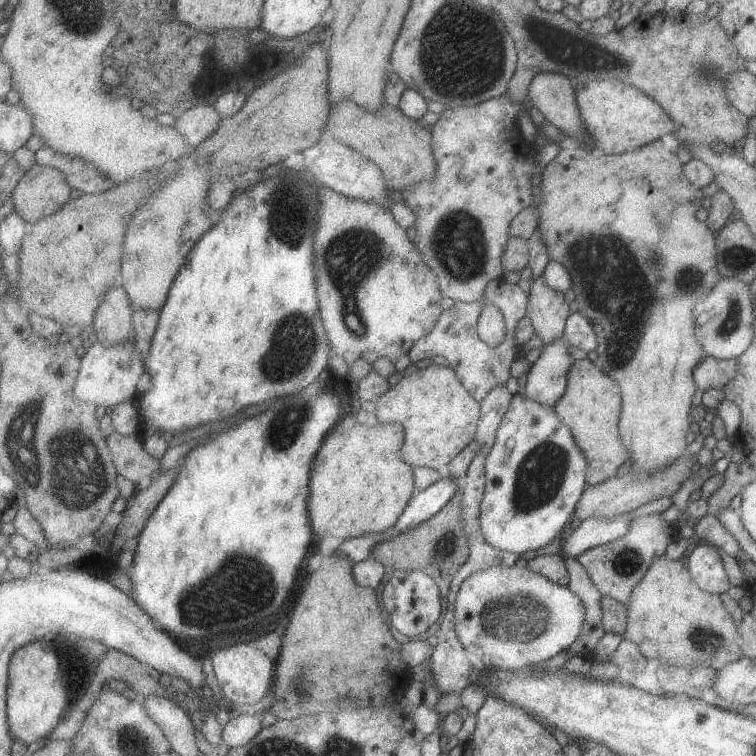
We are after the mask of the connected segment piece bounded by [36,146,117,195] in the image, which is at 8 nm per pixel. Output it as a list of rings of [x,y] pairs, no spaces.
[[[46,146],[36,152],[36,164],[56,167],[66,173],[72,187],[82,190],[84,194],[96,194],[112,190],[117,184],[96,165],[82,157],[69,156],[54,147]]]

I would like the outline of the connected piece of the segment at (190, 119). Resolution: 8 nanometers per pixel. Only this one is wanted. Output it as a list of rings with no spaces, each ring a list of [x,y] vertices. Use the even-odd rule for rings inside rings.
[[[215,105],[195,106],[178,117],[176,128],[198,147],[213,136],[223,119]]]

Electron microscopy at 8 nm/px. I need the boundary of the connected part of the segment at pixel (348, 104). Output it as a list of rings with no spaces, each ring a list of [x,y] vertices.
[[[343,100],[334,105],[327,131],[338,141],[364,153],[367,159],[380,167],[389,188],[402,192],[416,183],[434,180],[437,173],[432,133],[415,121],[387,103],[380,111],[370,112],[357,102]]]

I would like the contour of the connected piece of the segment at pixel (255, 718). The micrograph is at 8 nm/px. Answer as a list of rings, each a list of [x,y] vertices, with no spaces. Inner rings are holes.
[[[252,712],[244,715],[232,715],[225,725],[225,743],[231,748],[246,746],[264,729],[258,714]]]

